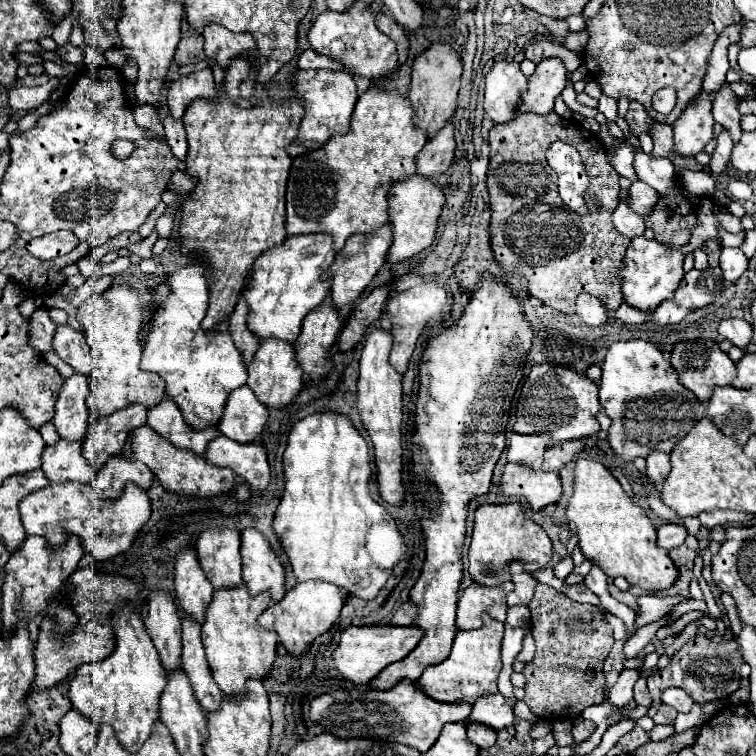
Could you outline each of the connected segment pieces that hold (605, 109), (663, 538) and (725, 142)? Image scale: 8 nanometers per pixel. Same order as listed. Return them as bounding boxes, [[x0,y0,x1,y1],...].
[[598,94,618,122],[657,524,687,550],[709,132,733,176]]

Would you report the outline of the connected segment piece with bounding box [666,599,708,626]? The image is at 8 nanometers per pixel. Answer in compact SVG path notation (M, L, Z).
M684 600L683 602L679 603L671 614L671 620L669 624L666 626L672 625L676 620L678 620L683 614L688 613L689 611L701 611L707 612L707 605L705 600Z

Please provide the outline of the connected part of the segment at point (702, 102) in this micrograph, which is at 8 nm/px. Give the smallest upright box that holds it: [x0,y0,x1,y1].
[673,92,715,156]

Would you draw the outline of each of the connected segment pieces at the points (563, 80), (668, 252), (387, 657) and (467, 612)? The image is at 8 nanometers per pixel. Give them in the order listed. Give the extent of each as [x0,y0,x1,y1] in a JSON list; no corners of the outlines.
[[517,58,567,116],[619,236,685,312],[333,626,423,686],[457,581,514,630]]

